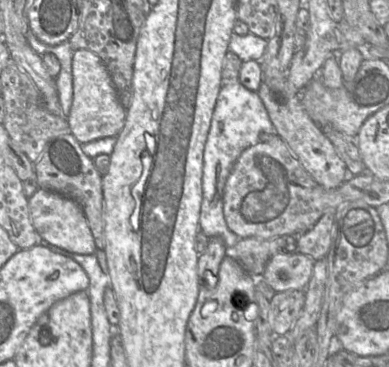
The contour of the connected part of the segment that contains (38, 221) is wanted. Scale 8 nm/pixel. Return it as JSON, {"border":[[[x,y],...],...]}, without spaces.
{"border":[[[38,188],[28,199],[28,208],[31,222],[44,241],[75,254],[93,255],[97,251],[85,214],[73,199]]]}

